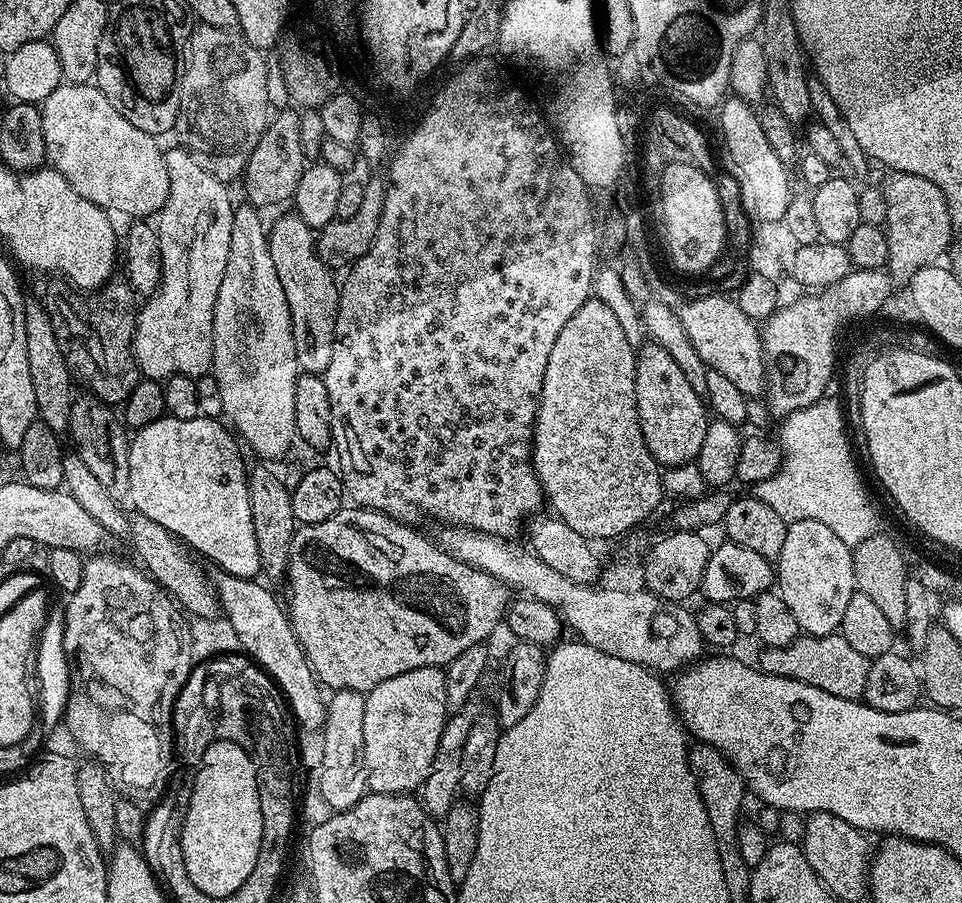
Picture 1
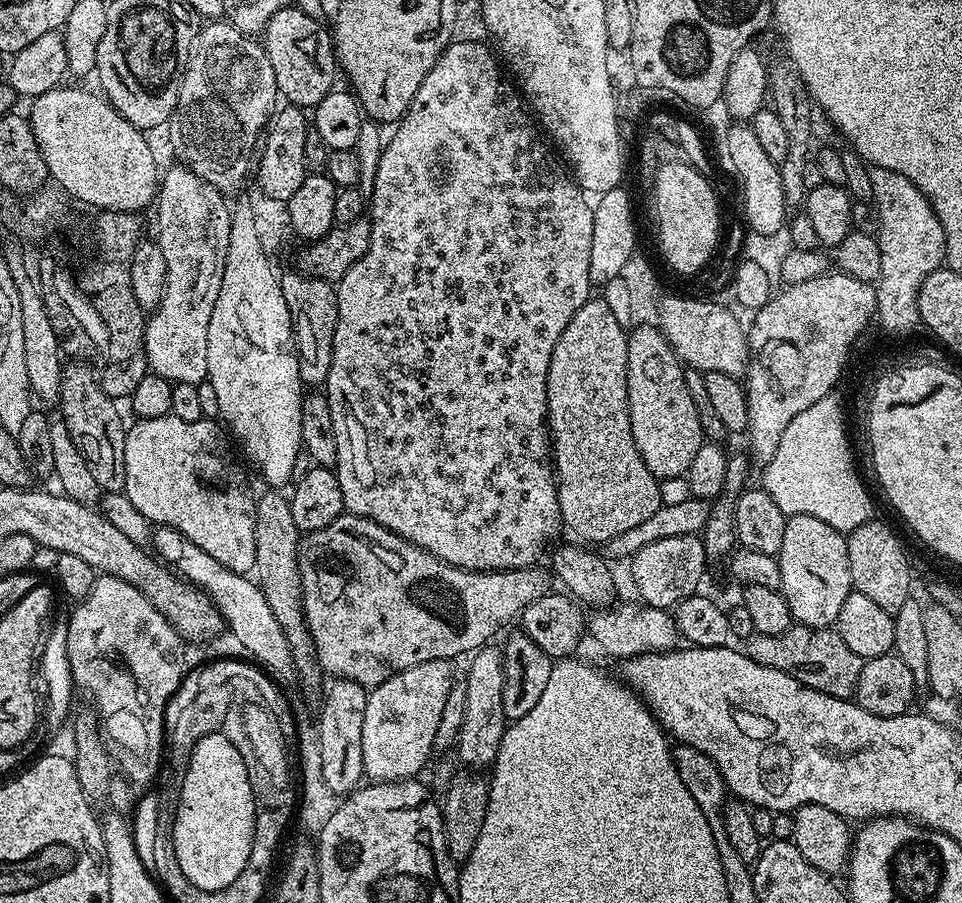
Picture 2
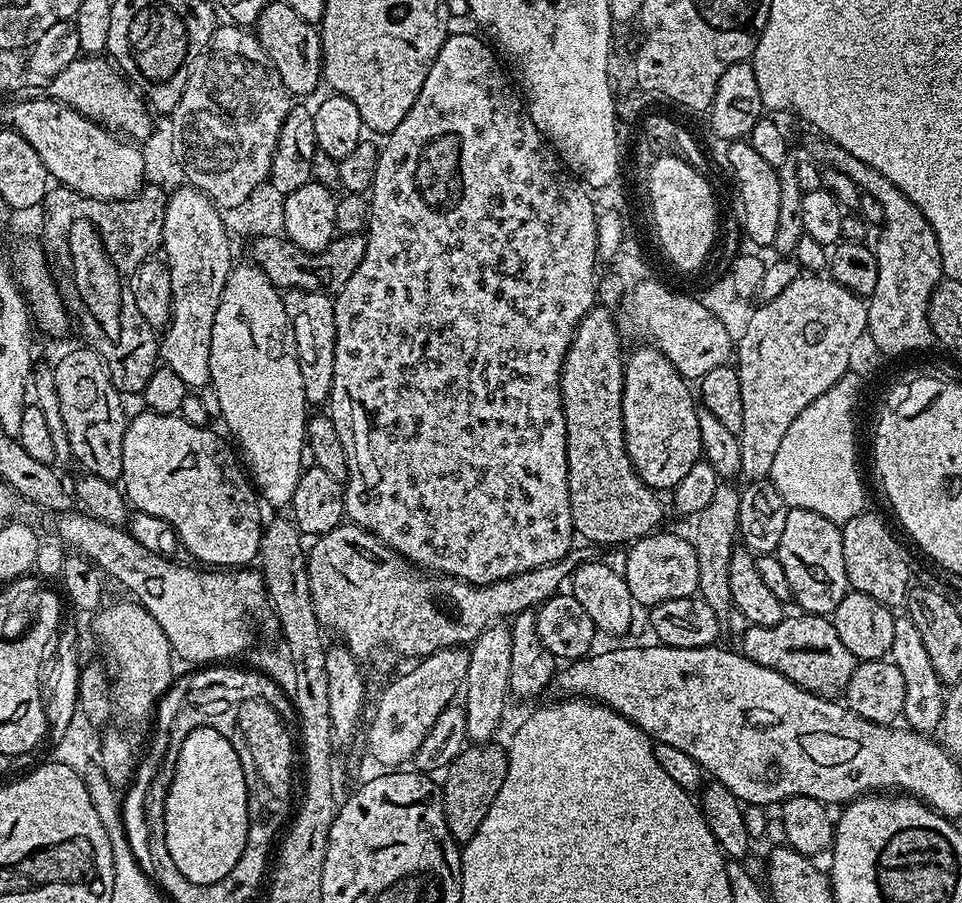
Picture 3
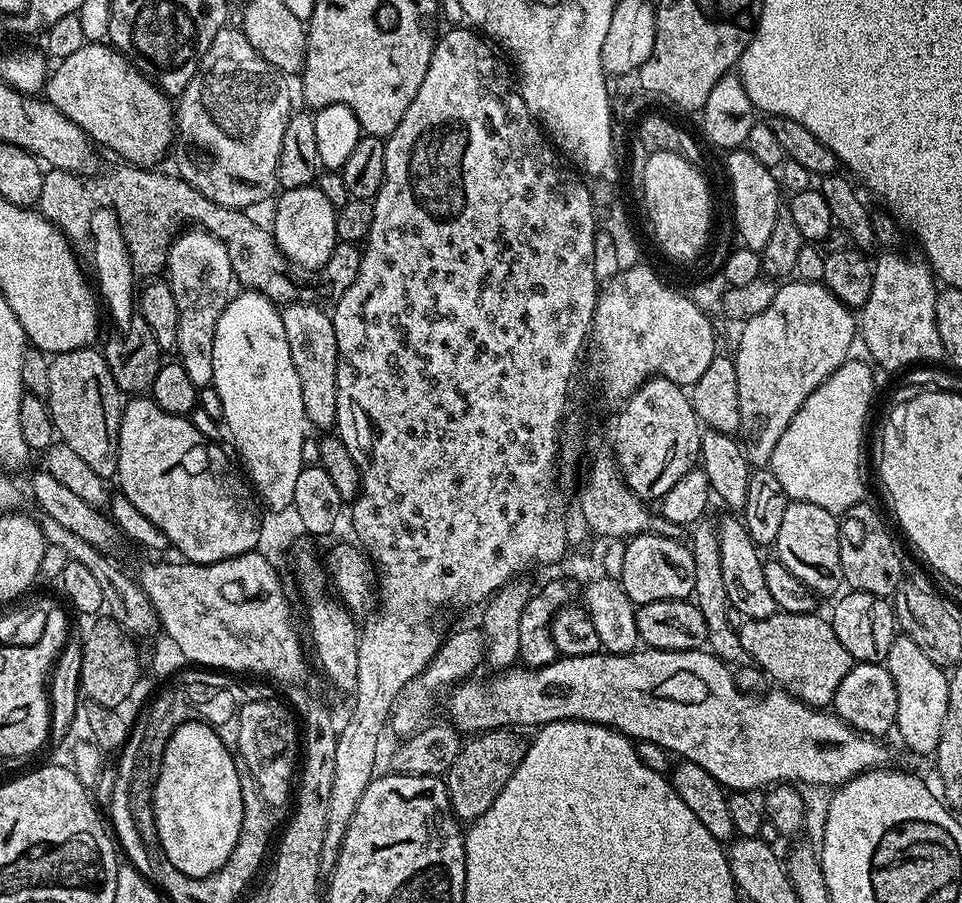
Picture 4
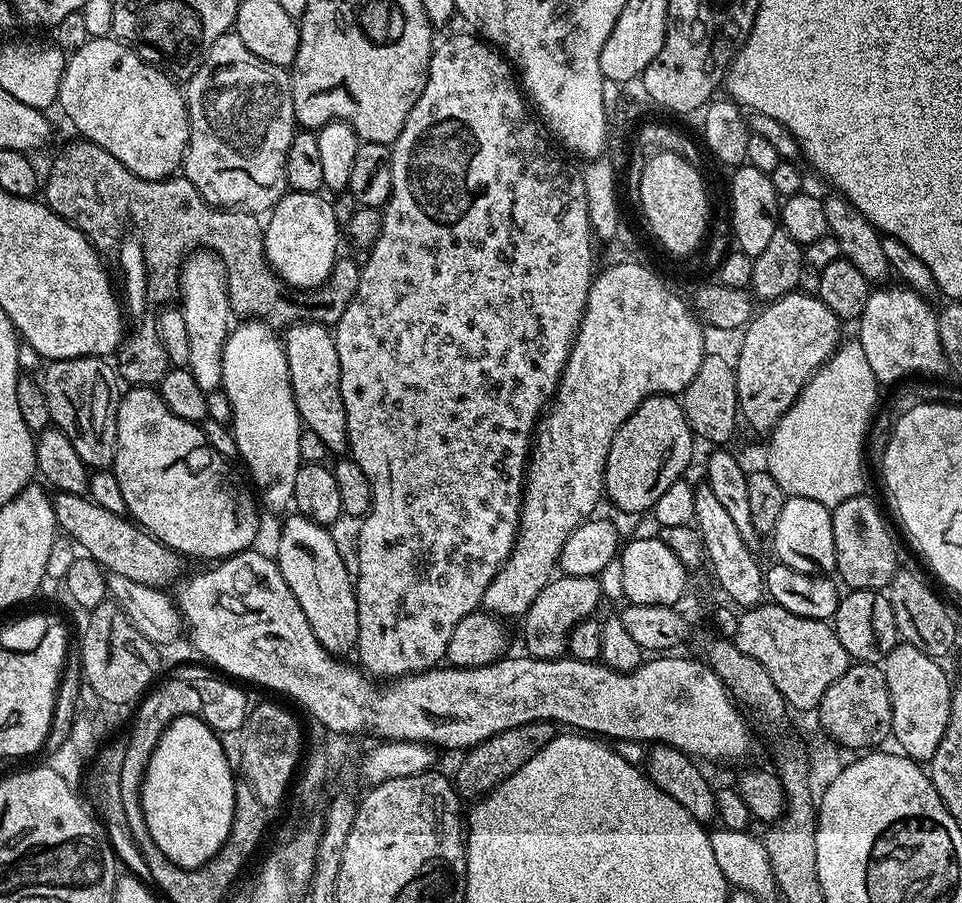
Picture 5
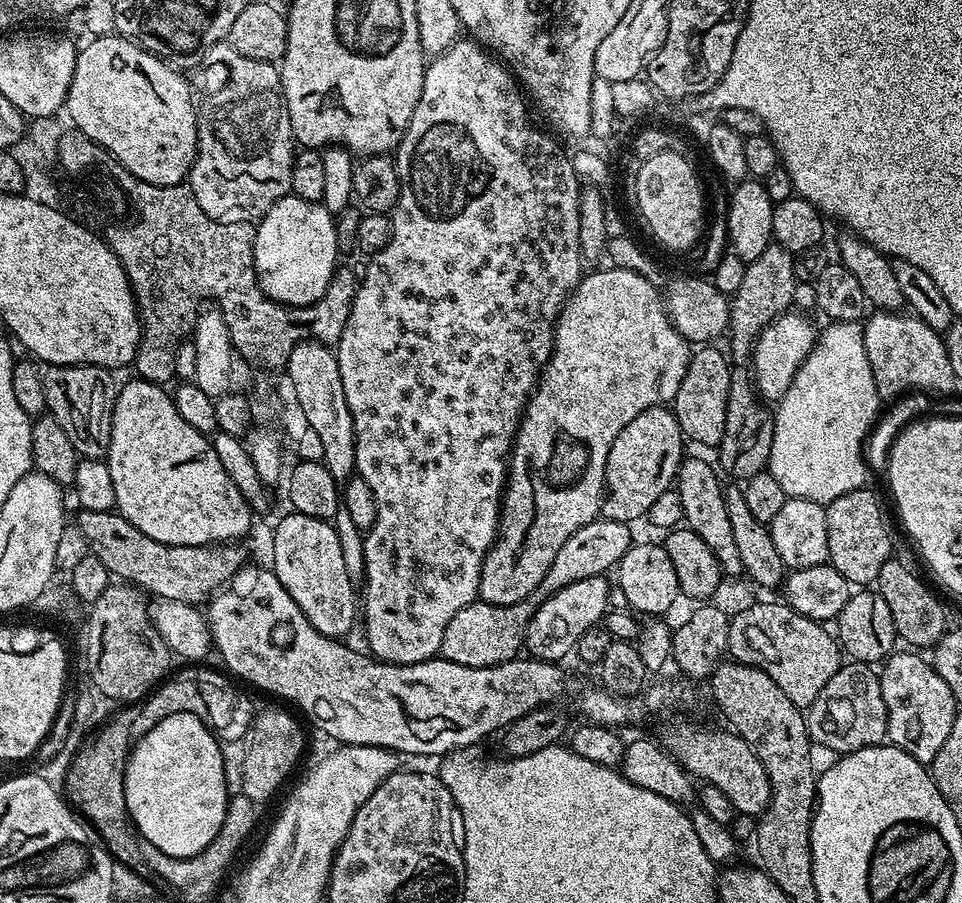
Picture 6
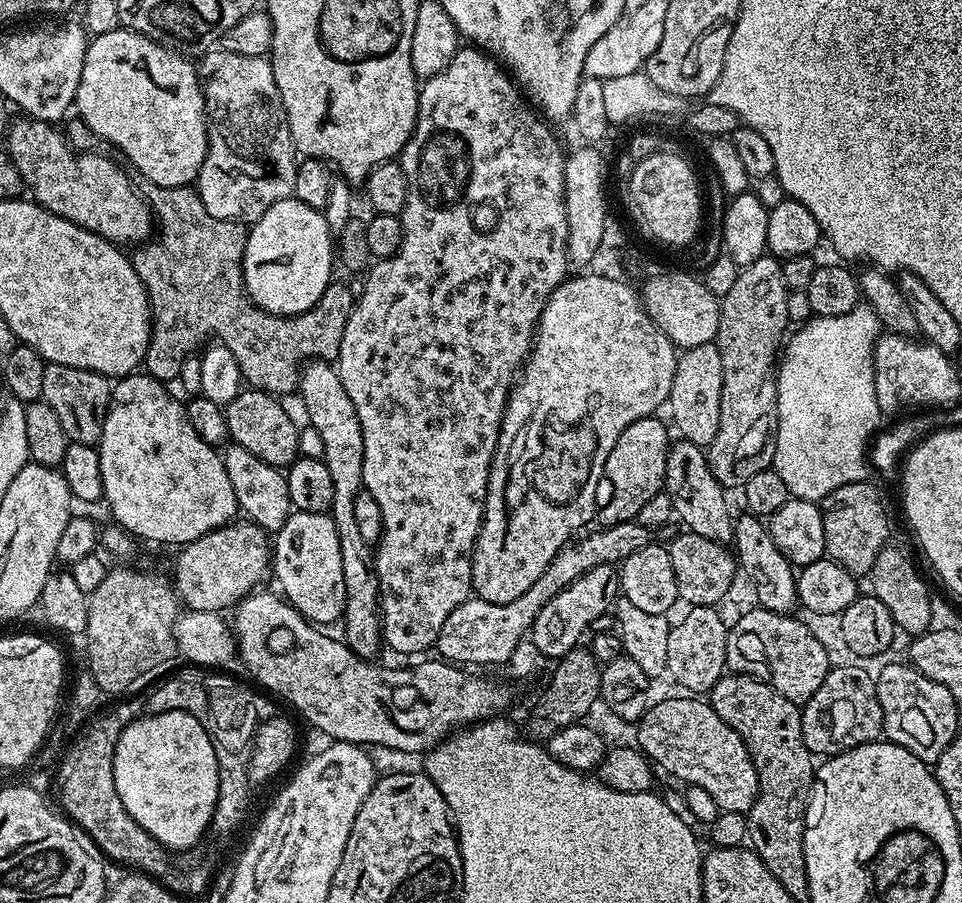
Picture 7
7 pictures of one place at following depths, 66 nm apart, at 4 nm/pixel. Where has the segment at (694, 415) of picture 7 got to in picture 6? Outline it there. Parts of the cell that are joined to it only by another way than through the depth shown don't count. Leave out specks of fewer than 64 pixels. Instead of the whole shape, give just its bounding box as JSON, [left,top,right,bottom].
[670,346,734,449]

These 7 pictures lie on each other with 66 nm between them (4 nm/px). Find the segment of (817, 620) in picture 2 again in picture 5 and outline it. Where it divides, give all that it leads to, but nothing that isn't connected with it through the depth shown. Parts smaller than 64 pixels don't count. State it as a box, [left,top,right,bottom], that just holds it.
[770,496,836,576]

